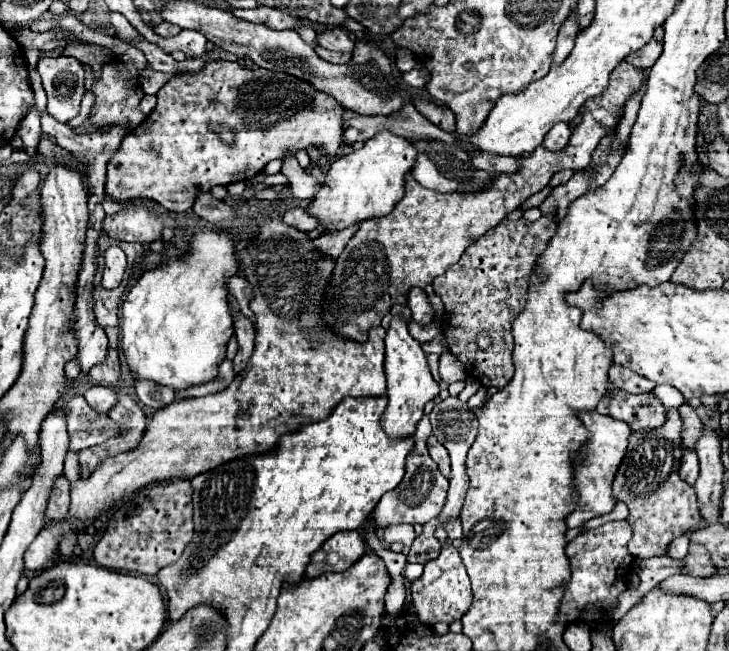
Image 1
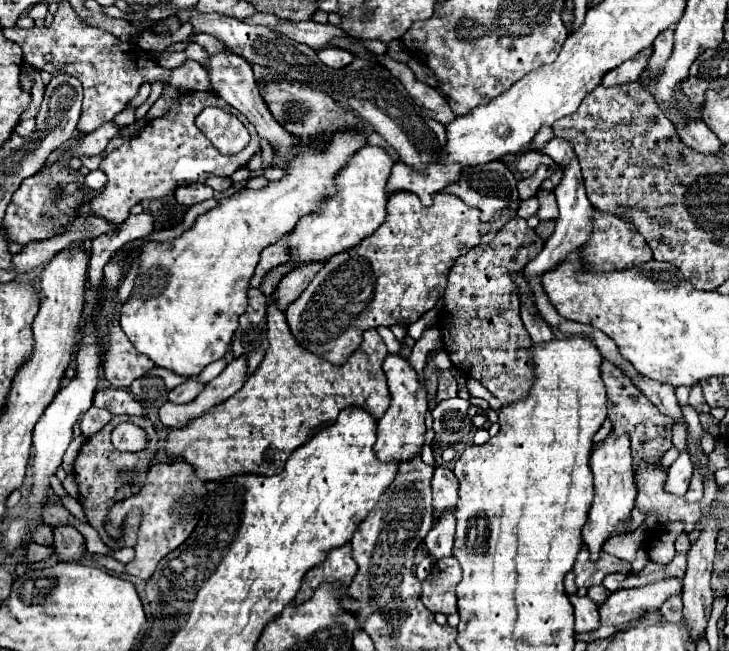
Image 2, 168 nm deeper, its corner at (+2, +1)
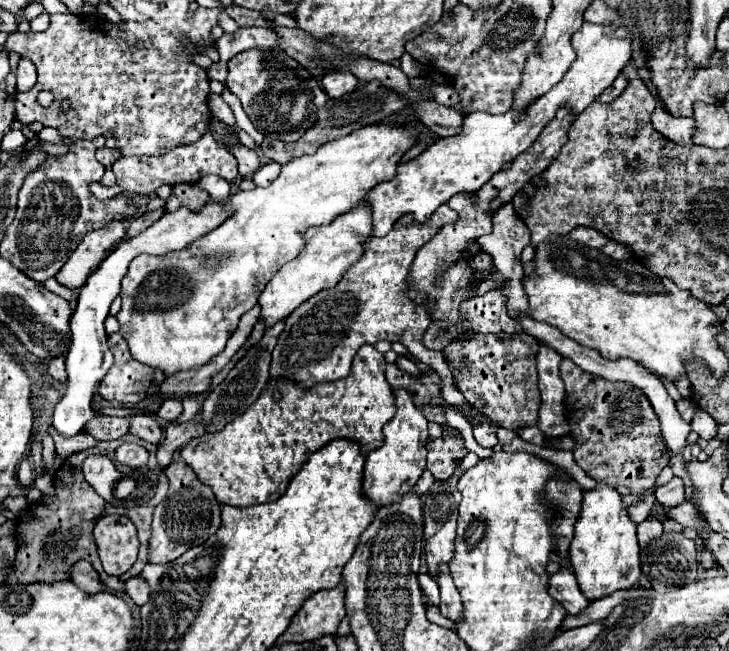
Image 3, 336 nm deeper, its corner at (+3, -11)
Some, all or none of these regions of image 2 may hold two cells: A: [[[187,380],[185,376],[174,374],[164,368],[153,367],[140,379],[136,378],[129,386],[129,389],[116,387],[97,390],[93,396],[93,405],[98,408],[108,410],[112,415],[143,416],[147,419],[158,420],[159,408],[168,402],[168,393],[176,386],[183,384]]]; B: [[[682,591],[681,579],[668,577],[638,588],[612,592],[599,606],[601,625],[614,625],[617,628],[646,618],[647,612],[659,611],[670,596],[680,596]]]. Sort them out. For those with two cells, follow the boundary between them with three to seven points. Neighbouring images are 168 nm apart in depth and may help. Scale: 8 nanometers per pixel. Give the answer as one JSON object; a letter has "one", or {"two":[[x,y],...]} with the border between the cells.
{"A":{"two":[[129,389],[130,394],[144,410],[145,416]]},"B":"one"}

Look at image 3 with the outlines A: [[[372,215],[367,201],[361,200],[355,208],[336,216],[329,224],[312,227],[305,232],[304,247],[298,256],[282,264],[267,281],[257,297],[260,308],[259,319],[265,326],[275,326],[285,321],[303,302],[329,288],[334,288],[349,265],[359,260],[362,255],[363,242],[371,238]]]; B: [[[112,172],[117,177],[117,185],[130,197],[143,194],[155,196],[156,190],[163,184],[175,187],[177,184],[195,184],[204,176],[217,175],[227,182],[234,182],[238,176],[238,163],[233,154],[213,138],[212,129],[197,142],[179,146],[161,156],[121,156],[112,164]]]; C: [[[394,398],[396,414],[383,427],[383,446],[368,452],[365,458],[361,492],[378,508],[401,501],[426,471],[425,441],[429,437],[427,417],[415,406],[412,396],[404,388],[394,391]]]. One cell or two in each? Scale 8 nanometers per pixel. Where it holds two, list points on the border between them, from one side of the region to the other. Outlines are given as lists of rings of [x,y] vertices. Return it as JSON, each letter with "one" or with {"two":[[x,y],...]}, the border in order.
{"A":"one","B":"one","C":"one"}

